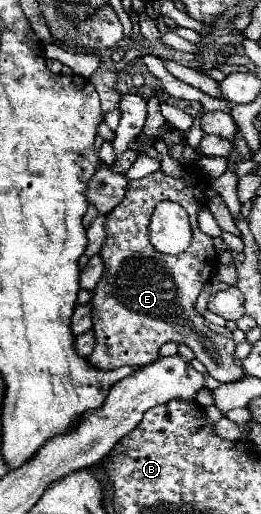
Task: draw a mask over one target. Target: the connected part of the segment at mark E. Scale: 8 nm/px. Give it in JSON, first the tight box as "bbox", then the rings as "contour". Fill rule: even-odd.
{"bbox":[87,165,243,383],"contour":[[[183,165],[181,177],[165,175],[159,169],[143,179],[129,181],[123,201],[107,215],[107,239],[101,247],[105,271],[91,299],[97,345],[87,363],[95,369],[111,371],[123,365],[149,365],[157,359],[163,343],[175,341],[189,346],[213,379],[229,383],[243,375],[241,361],[233,359],[235,343],[231,331],[212,325],[195,309],[203,285],[217,267],[213,237],[205,235],[197,223],[207,191],[209,177],[201,175],[199,167]],[[189,217],[193,221],[193,241]]]}

